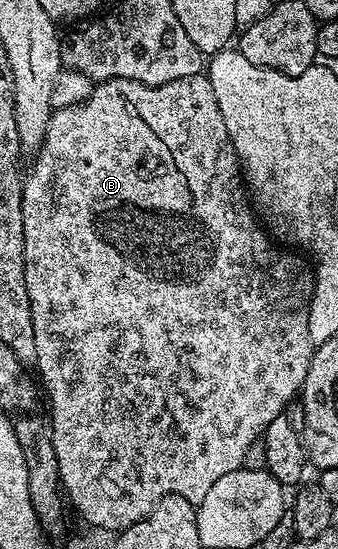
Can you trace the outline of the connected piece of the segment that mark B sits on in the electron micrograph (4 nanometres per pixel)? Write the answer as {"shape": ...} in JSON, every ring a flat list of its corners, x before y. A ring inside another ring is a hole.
{"shape":[[207,73,161,86,147,86,133,78,111,78,93,85,92,94,80,105,53,109,44,142,34,158,36,163,29,170,27,167,20,192,24,271,34,320,34,366,40,369,38,378,43,389,48,389,52,405,50,429,58,455,60,485,71,509,73,506,90,525,119,532,142,520,167,494,186,496,194,504,206,500,206,492,217,480,245,465,248,449,261,441,270,420,285,413,288,401,301,393,314,353,308,327,314,270,299,258,299,253,273,241,258,221]]}

